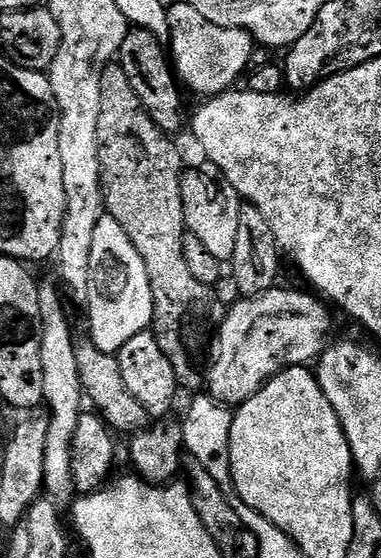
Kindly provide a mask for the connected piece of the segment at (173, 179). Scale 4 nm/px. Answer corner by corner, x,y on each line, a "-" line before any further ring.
110,64
102,72
102,95
98,120
98,156
101,165
101,190
104,198
104,213
119,220
119,228
131,236
131,244
135,244
135,252
143,256
143,264
147,264
147,276
153,293
153,325
151,333
157,338
159,348
163,348
163,356
171,360
171,368
175,368
177,385
182,391
201,392
207,386
207,355
211,350
211,336
216,335
221,321
227,313
226,303
217,299
217,290
207,284
199,284
195,276
191,276
191,268
187,268
185,259
185,217
183,216
183,196
181,195
181,154
170,135
165,134
151,120
151,116
143,108
139,96
135,96
135,88
131,88
131,80
127,80
127,72
123,72
120,64

